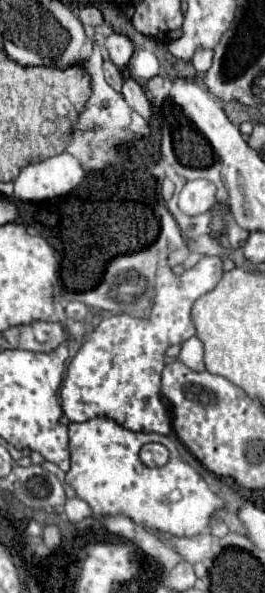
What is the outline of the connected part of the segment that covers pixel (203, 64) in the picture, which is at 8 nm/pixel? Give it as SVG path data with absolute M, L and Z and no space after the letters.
M197 49L195 57L193 57L193 65L199 73L205 73L207 69L211 69L211 57L213 57L213 51L211 49Z

